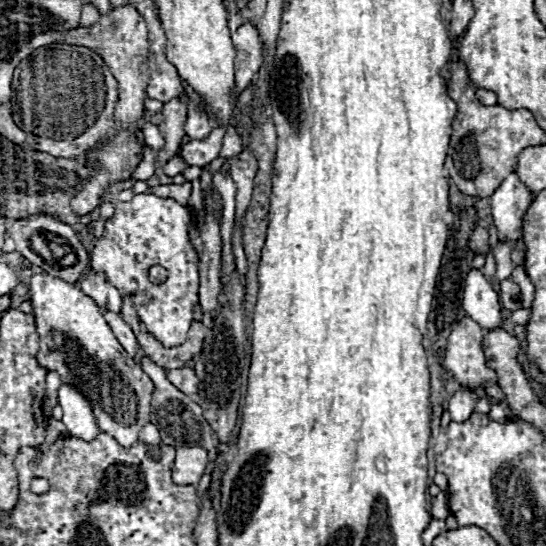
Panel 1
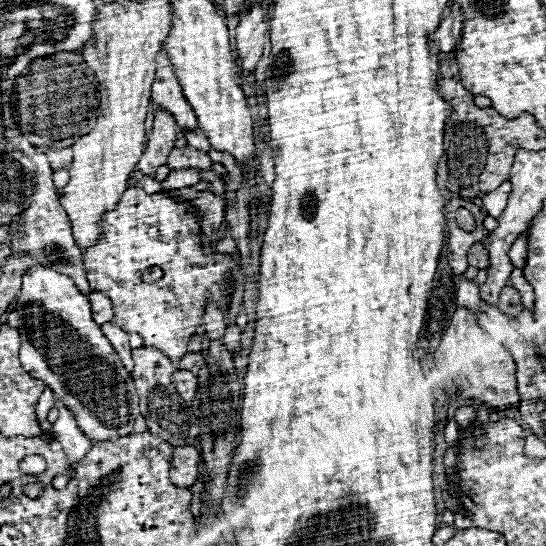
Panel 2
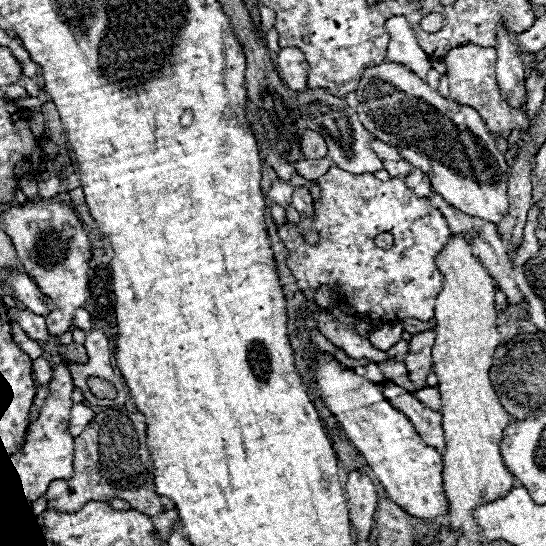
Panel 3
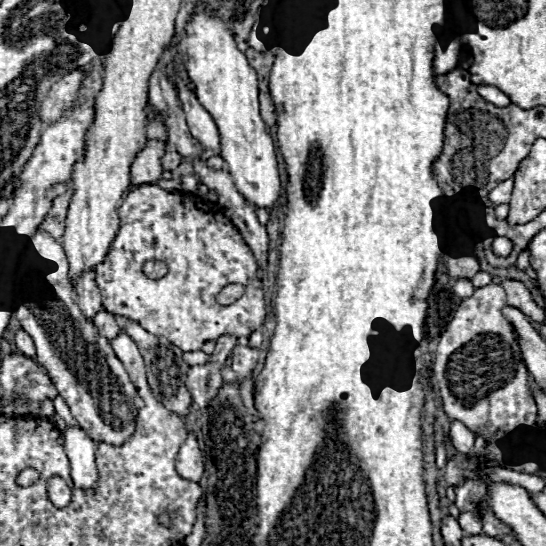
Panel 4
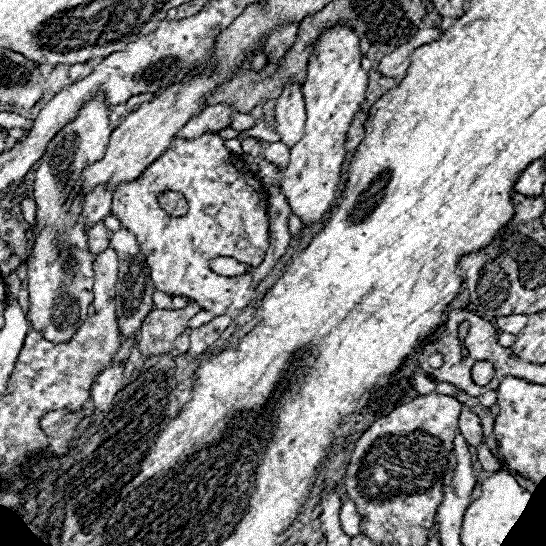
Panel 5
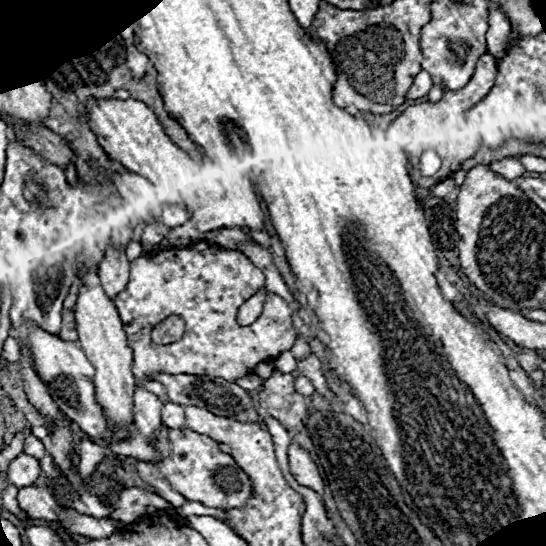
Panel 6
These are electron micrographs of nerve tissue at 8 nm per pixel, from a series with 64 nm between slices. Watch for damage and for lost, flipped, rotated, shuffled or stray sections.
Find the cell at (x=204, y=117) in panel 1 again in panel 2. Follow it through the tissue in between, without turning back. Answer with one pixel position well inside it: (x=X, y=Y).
(x=196, y=139)

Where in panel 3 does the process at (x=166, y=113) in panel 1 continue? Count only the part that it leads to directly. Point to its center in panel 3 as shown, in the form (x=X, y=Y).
(x=417, y=363)

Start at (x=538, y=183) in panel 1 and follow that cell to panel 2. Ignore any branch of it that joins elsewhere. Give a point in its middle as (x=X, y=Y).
(x=537, y=174)

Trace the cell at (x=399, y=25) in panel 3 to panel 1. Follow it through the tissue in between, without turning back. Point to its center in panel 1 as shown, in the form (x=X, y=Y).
(x=78, y=417)

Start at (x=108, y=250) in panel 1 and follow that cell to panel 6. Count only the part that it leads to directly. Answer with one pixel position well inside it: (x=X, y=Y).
(x=205, y=284)

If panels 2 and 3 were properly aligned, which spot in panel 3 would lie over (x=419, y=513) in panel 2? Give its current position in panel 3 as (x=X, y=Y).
(x=64, y=86)

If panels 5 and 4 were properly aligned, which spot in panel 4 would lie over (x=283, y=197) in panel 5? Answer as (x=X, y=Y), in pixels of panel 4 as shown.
(x=242, y=203)

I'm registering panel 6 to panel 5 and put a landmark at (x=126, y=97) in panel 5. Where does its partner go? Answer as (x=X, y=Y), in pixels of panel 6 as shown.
(x=56, y=321)

